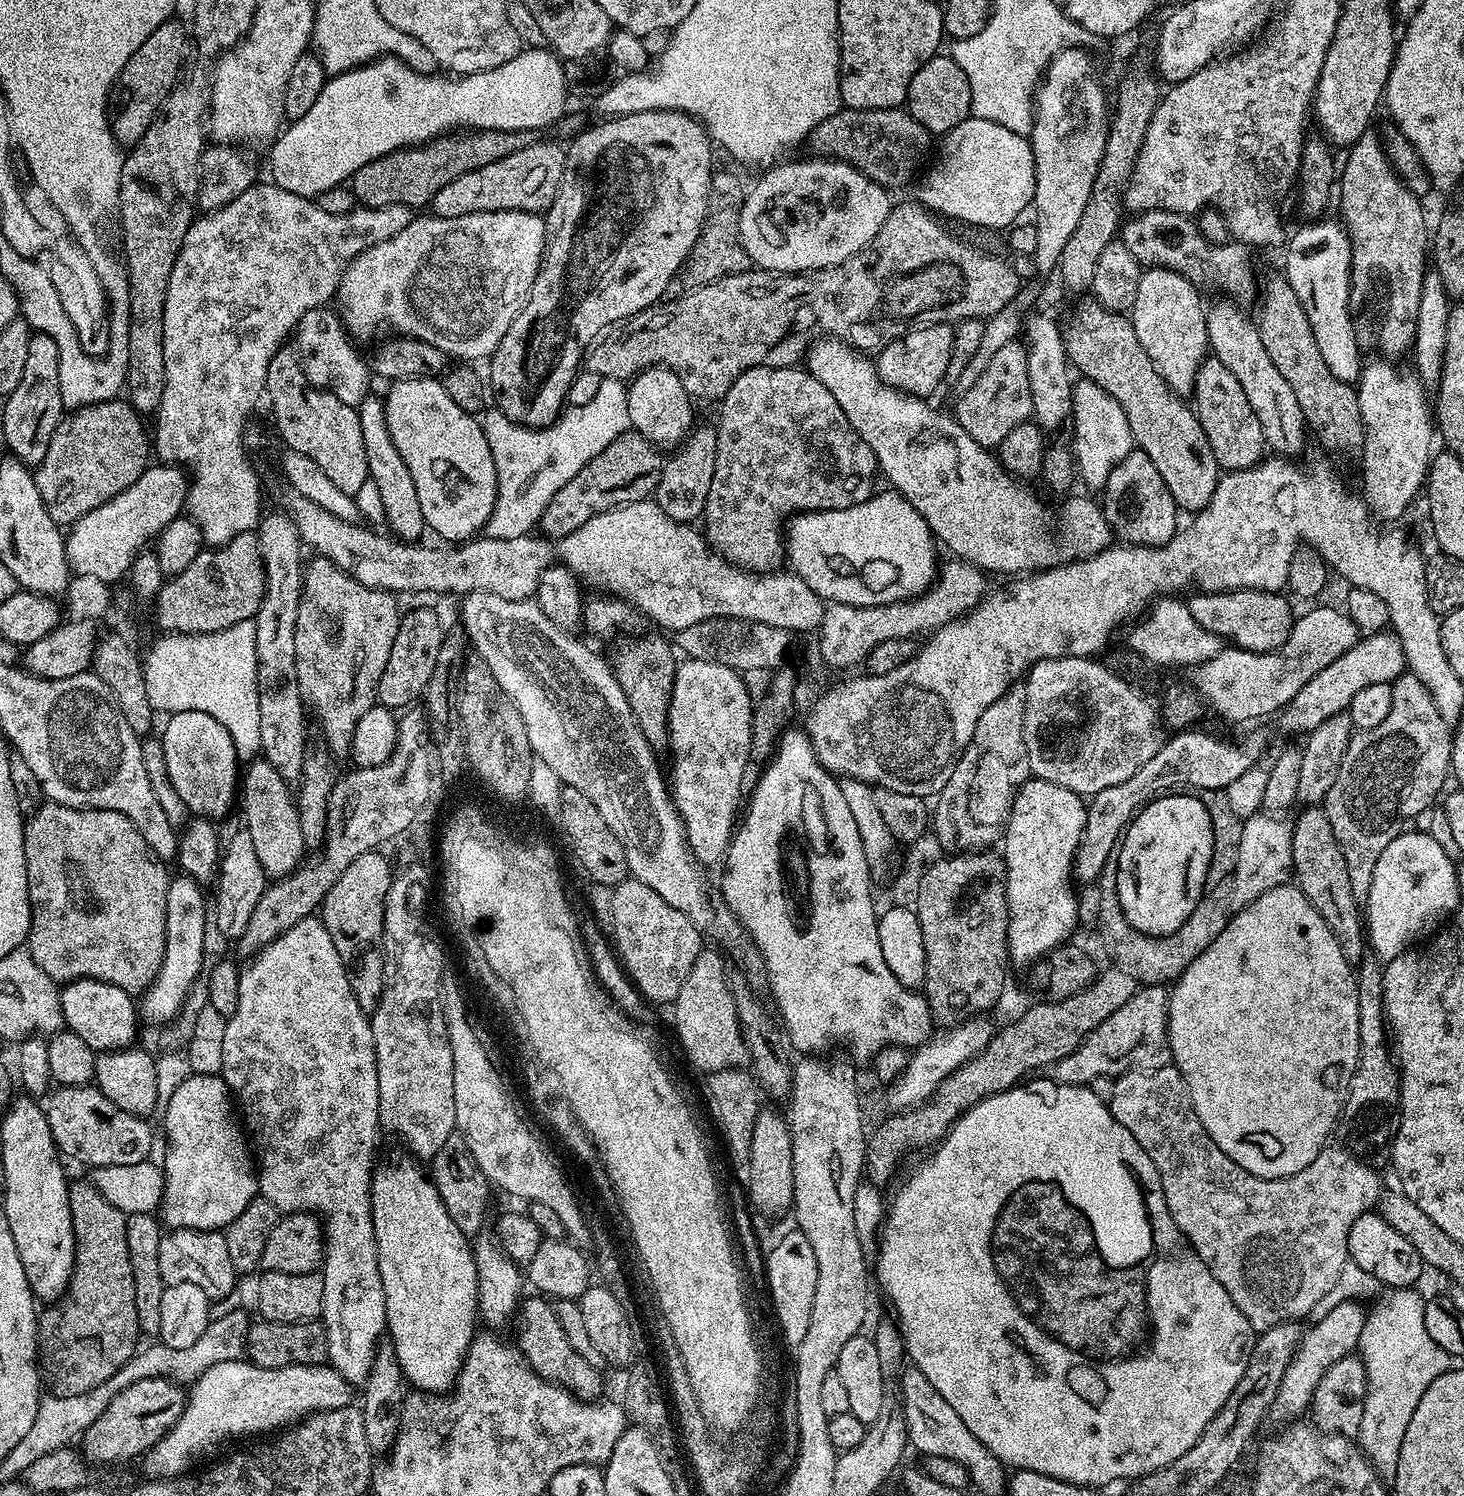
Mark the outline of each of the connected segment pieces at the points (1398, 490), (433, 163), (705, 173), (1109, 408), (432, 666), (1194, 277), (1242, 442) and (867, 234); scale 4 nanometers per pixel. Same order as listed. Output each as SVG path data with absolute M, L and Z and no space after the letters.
M1375 358L1360 369L1356 388L1358 406L1362 410L1364 423L1364 446L1359 453L1360 480L1364 483L1362 495L1368 511L1380 522L1396 522L1396 519L1412 504L1416 495L1421 495L1426 484L1428 465L1434 455L1434 416L1430 411L1430 400L1424 397L1425 385L1421 384L1415 371L1399 368L1399 363L1388 358Z
M464 130L419 146L400 148L378 160L368 160L362 170L350 177L350 187L353 197L366 208L404 204L407 208L420 210L423 204L424 207L431 205L434 194L438 194L442 186L454 182L454 178L462 178L462 174L470 174L470 170L478 170L482 166L490 166L490 162L498 162L498 158L506 158L506 154L522 150L533 140L530 132Z
M639 112L604 118L599 122L601 124L596 124L593 128L585 127L573 139L577 140L572 145L567 145L560 189L546 213L544 253L538 278L534 278L534 286L532 293L528 295L526 306L518 314L518 318L510 322L510 330L506 330L502 342L498 342L498 346L492 351L490 357L492 365L488 368L488 376L486 372L490 396L491 399L492 396L496 399L495 407L498 411L506 414L506 418L524 424L528 428L546 428L549 424L554 424L557 416L565 411L568 389L572 387L576 373L581 371L590 345L601 333L627 320L628 317L646 310L651 304L661 303L662 297L671 289L685 260L688 259L694 242L700 236L704 217L708 215L708 191L712 185L714 171L712 165L714 141L701 121L686 112Z
M1080 378L1072 385L1072 415L1070 417L1072 432L1071 453L1074 455L1075 471L1079 479L1084 479L1088 488L1102 490L1110 476L1110 470L1134 450L1134 441L1130 422L1126 420L1126 410L1110 396L1102 386Z
M416 608L413 612L405 611L400 618L400 625L398 626L398 634L394 634L394 646L390 646L390 658L386 661L386 670L382 670L382 678L378 682L378 690L376 691L376 699L379 703L383 704L385 708L390 708L393 710L404 710L409 706L415 705L417 701L423 697L428 683L432 681L432 676L436 672L437 664L441 663L442 656L440 656L440 651L444 648L444 628L440 625L440 616L432 608Z
M1170 210L1137 212L1123 221L1118 240L1145 269L1169 268L1182 274L1182 278L1201 290L1217 288L1220 294L1233 302L1257 299L1258 282L1256 286L1256 268L1252 265L1253 249L1234 239L1229 239L1226 244L1206 243L1191 215Z
M1211 354L1205 356L1203 362L1198 366L1196 375L1196 387L1194 389L1194 411L1202 430L1206 430L1206 439L1210 442L1210 450L1214 450L1214 458L1219 462L1224 472L1237 472L1252 468L1260 463L1266 456L1266 445L1262 434L1262 425L1258 422L1254 410L1250 410L1250 402L1242 390L1238 378L1234 378L1225 363L1220 362L1216 356Z
M831 158L811 159L796 160L793 164L784 164L785 162L777 163L765 171L769 172L753 188L749 187L747 189L744 197L744 205L742 206L742 214L740 215L740 241L746 250L749 261L757 269L766 272L779 272L781 274L795 274L798 272L812 272L816 268L833 268L835 264L841 264L843 260L850 258L854 254L858 254L866 247L876 237L878 230L882 230L882 222L886 222L888 213L892 210L893 201L891 199L888 200L888 196L890 196L889 189L884 188L878 182L874 182L869 176L862 174L854 166Z

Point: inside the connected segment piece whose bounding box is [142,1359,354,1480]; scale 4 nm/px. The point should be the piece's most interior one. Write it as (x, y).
(233, 1398)

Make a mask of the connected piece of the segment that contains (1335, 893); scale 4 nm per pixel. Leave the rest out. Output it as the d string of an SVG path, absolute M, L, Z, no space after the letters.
M1308 806L1292 820L1292 870L1296 887L1310 898L1310 902L1322 914L1326 926L1338 938L1342 954L1349 964L1356 966L1366 955L1366 925L1362 919L1362 906L1354 898L1350 886L1350 873L1346 870L1346 858L1334 838L1330 818L1326 818L1323 807Z

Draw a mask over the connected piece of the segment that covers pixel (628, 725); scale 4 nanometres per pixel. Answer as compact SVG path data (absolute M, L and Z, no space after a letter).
M469 592L461 600L464 600L460 604L464 632L476 647L475 655L483 660L490 674L498 678L498 686L506 690L514 706L518 706L518 714L522 714L522 722L526 722L526 738L530 738L533 757L551 766L565 786L582 790L582 794L598 806L602 818L606 818L606 826L614 830L618 842L622 842L626 850L631 879L646 882L646 886L650 886L654 894L666 898L674 910L682 910L701 934L713 940L709 940L713 945L722 944L736 956L746 955L748 948L750 952L750 940L740 919L723 899L712 901L708 880L696 865L697 857L690 851L684 821L672 799L665 773L664 776L660 773L657 753L646 742L630 710L630 702L626 702L626 694L612 672L611 663L582 641L575 640L572 637L575 635L554 626L554 622L542 614L535 599L507 600L498 598L498 594Z

